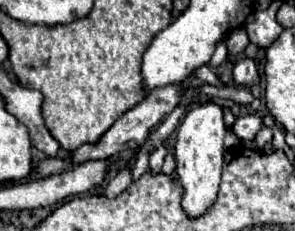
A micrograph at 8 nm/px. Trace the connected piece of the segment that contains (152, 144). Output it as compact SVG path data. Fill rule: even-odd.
M177 106L166 120L153 132L140 147L137 154L137 161L132 171L132 179L138 180L142 174L148 169L148 162L151 153L156 150L168 136L178 127L181 117L184 112L187 112L187 107Z

